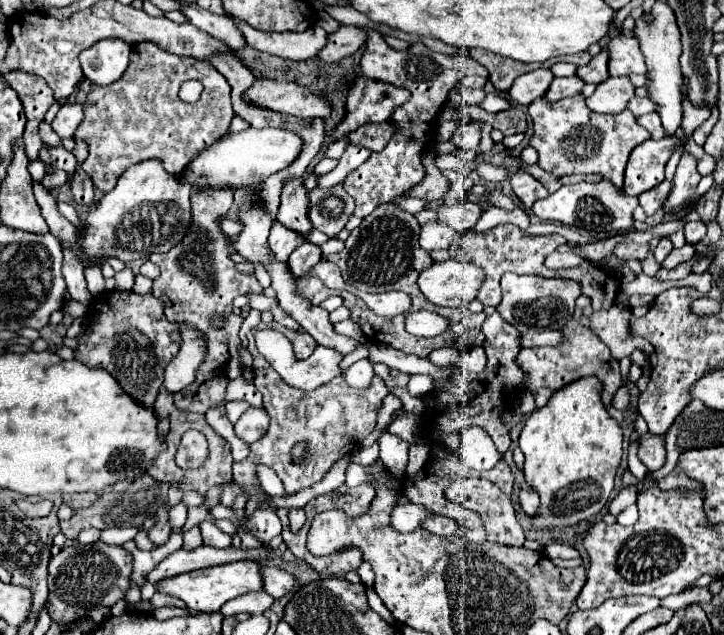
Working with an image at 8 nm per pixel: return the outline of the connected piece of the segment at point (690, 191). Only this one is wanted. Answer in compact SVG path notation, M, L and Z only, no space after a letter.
M683 153L679 165L677 165L677 173L673 179L673 189L663 205L663 209L677 209L681 205L685 205L687 201L691 201L691 197L697 191L697 183L701 181L701 175L697 171L697 163L695 157Z

